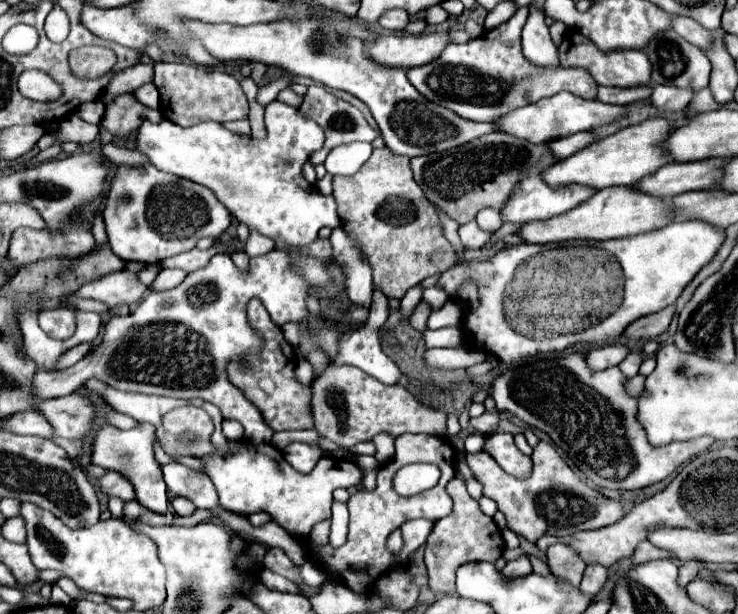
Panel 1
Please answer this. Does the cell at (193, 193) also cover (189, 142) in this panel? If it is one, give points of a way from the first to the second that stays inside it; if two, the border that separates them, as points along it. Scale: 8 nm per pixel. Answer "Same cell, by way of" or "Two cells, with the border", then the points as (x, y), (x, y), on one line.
Two cells, with the border (150, 162), (160, 171), (173, 173), (178, 177), (188, 179), (188, 181), (204, 185), (204, 187), (213, 191), (214, 195), (230, 211), (234, 219)

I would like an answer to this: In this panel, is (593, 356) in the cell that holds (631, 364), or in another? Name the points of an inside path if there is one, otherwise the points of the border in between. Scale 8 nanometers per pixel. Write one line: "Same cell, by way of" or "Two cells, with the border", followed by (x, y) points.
Two cells, with the border (619, 366), (619, 364), (622, 361), (624, 361), (624, 359), (633, 350)

